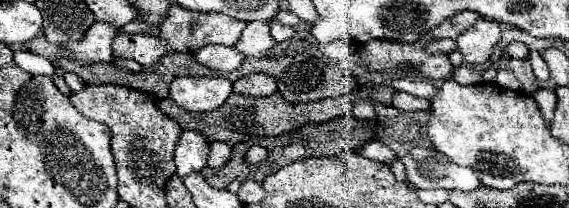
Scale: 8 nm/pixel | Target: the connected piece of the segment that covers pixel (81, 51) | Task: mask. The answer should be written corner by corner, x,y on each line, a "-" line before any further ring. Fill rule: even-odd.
93,23
91,29
83,35
81,41
77,43
67,43
61,45
63,51
69,51
77,59
85,63
113,63
113,51
111,51
111,41
117,35
117,29
109,23

